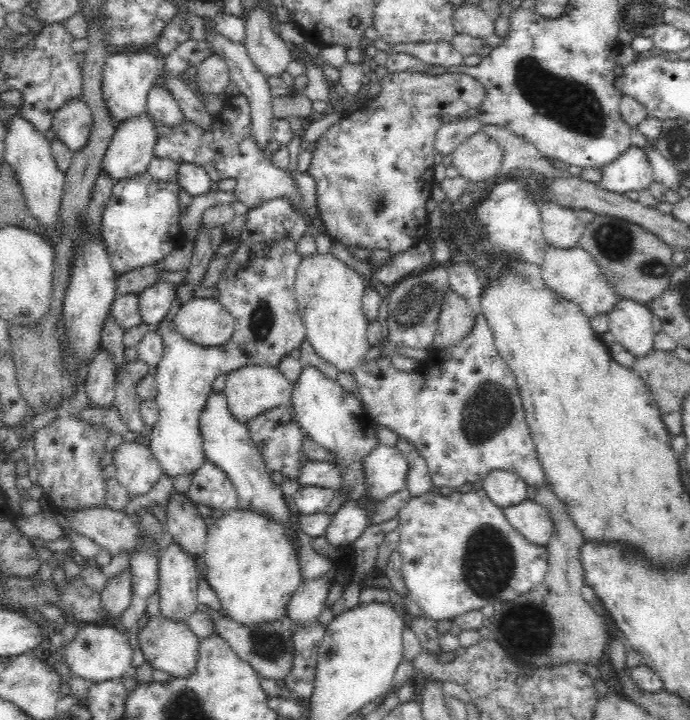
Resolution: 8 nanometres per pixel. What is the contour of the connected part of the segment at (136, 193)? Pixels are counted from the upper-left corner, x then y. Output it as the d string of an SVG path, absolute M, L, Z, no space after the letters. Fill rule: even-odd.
M148 172L115 182L102 213L100 234L117 277L130 270L152 266L181 246L178 196L180 188L177 183L154 179Z

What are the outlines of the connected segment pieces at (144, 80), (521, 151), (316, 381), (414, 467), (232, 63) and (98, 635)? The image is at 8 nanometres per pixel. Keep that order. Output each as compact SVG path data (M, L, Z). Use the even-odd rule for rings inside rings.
M114 52L107 55L103 64L101 89L114 123L121 124L125 118L146 112L147 94L157 80L160 63L160 56L152 52Z
M487 124L482 131L502 146L504 155L501 172L504 175L512 176L518 171L526 170L550 181L571 177L568 172L557 169L551 161L542 158L534 146L527 144L523 138L512 134L507 128Z
M306 364L301 366L298 378L293 382L290 405L294 420L299 423L304 434L319 446L332 451L336 457L336 466L342 471L340 488L351 488L351 498L348 500L370 498L366 491L363 460L381 442L376 433L377 424L369 420L362 402L345 391L338 381L334 383L328 379L316 366Z
M400 437L396 442L396 448L400 449L408 459L409 471L405 488L408 489L411 498L431 492L432 481L427 471L427 463L419 450L414 447L414 444Z
M216 31L212 34L206 32L206 35L206 38L211 42L211 46L213 46L213 50L215 50L214 53L221 56L228 65L231 82L234 82L241 91L241 94L249 100L251 106L251 125L252 129L254 129L254 136L256 137L256 141L258 141L258 145L265 148L268 144L268 139L271 137L270 123L274 120L271 103L273 96L270 93L270 87L268 87L267 76L256 68L243 44L232 42Z
M87 625L79 628L76 637L68 649L64 649L66 665L70 672L88 683L98 683L108 680L120 680L129 669L134 668L134 650L123 631L112 626Z

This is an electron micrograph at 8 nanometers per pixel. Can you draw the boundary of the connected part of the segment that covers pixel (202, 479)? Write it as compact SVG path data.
M210 461L204 462L191 476L185 496L211 509L229 511L239 507L238 495L228 475Z

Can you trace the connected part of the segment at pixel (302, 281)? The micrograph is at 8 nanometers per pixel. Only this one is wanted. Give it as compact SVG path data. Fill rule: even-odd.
M330 253L327 255L314 254L304 256L298 264L295 280L295 296L297 299L298 313L301 316L307 338L313 346L314 352L330 366L334 366L338 372L346 372L354 376L365 365L366 354L372 344L368 343L367 326L368 319L364 315L361 300L364 296L366 281L352 267L344 264Z

